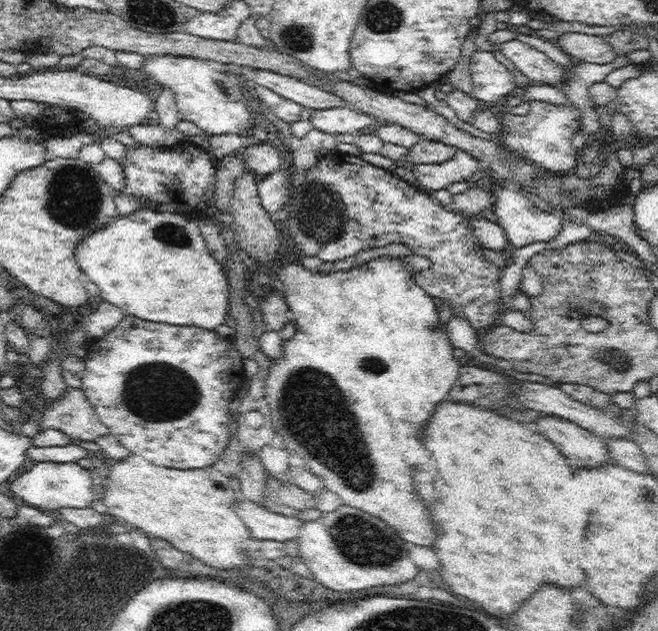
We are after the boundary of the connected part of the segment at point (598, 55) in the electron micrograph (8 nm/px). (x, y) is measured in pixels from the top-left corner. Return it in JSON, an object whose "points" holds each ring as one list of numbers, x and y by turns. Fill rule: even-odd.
{"points":[[564,33,558,38,557,44,572,56,576,63,608,64,614,62,614,58,619,55,608,43,608,38,600,35]]}

